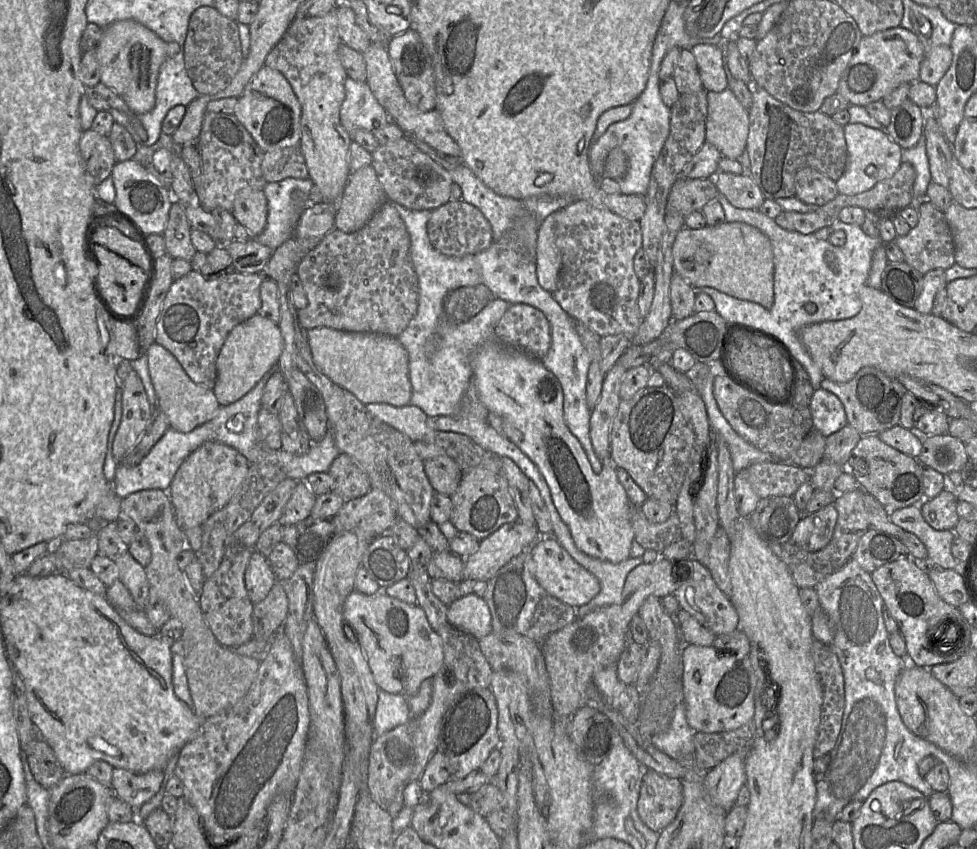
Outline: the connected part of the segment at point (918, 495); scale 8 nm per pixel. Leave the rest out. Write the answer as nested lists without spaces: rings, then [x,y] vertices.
[[[878,435],[862,436],[851,452],[851,457],[854,456],[860,459],[857,471],[853,470],[860,488],[874,496],[888,511],[911,506],[923,497],[923,466],[916,458],[883,442]]]

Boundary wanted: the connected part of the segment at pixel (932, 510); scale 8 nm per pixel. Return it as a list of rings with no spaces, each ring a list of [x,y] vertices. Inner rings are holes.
[[[943,490],[923,505],[922,515],[925,521],[936,530],[954,530],[960,519],[957,503],[958,500],[952,492]]]

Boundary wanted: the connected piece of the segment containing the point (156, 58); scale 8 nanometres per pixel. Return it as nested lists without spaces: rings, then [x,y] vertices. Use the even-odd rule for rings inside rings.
[[[132,19],[115,21],[102,30],[95,48],[100,82],[115,91],[134,114],[144,114],[155,106],[159,70],[168,57],[179,52],[175,42],[165,42],[155,32]]]

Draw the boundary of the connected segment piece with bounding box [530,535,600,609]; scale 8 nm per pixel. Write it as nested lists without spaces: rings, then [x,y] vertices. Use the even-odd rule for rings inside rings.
[[[544,535],[533,546],[530,571],[546,592],[575,609],[590,602],[600,591],[599,580],[576,562],[553,537]]]

